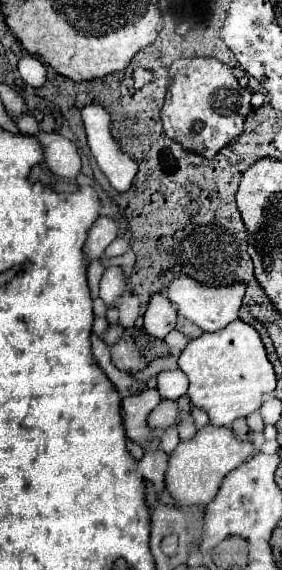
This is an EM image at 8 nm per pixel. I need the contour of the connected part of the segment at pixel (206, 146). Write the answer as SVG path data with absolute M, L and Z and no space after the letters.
M183 58L169 68L171 84L161 108L163 130L185 150L213 158L223 146L243 132L245 118L251 114L251 92L243 90L231 70L217 58Z

